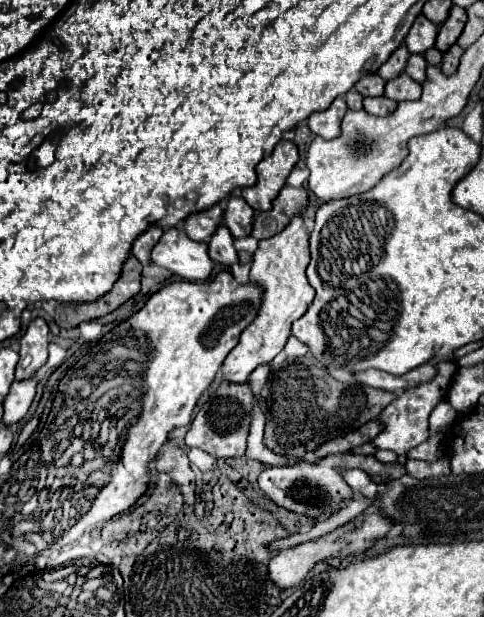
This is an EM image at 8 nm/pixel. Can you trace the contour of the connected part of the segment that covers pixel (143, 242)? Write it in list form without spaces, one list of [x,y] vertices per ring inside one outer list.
[[[153,225],[153,227],[149,227],[145,233],[141,233],[141,235],[135,239],[131,253],[133,253],[137,259],[141,259],[141,265],[151,263],[149,253],[151,253],[153,245],[159,241],[159,237],[161,237],[161,235],[163,235],[163,229],[161,229],[161,227],[157,227],[157,225]]]

